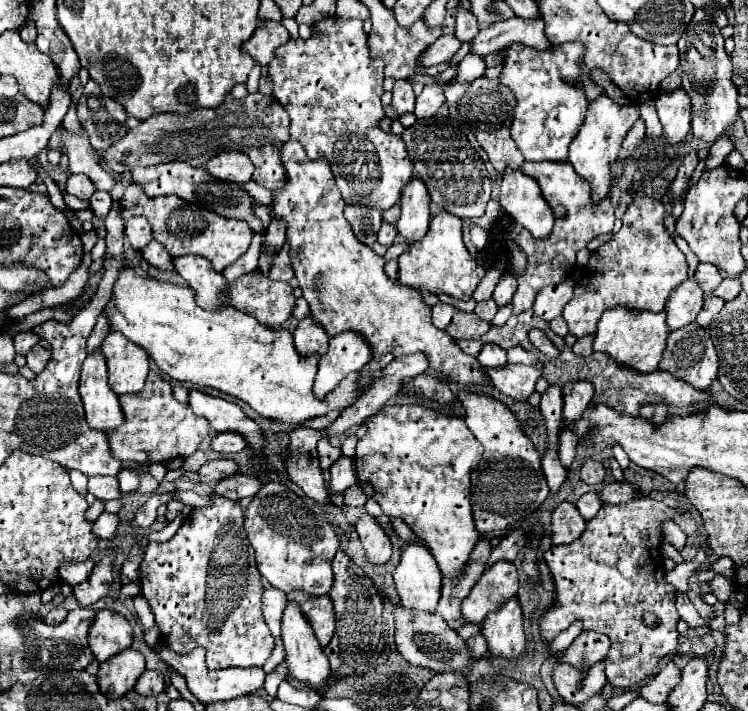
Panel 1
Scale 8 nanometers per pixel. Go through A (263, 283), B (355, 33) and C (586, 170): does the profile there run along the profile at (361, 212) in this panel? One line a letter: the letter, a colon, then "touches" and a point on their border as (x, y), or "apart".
A: apart
B: touches (365, 205)
C: apart

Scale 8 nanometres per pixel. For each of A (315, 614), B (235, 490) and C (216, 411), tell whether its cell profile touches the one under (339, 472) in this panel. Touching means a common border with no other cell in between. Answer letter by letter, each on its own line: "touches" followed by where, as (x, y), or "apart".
A: apart
B: apart
C: apart

